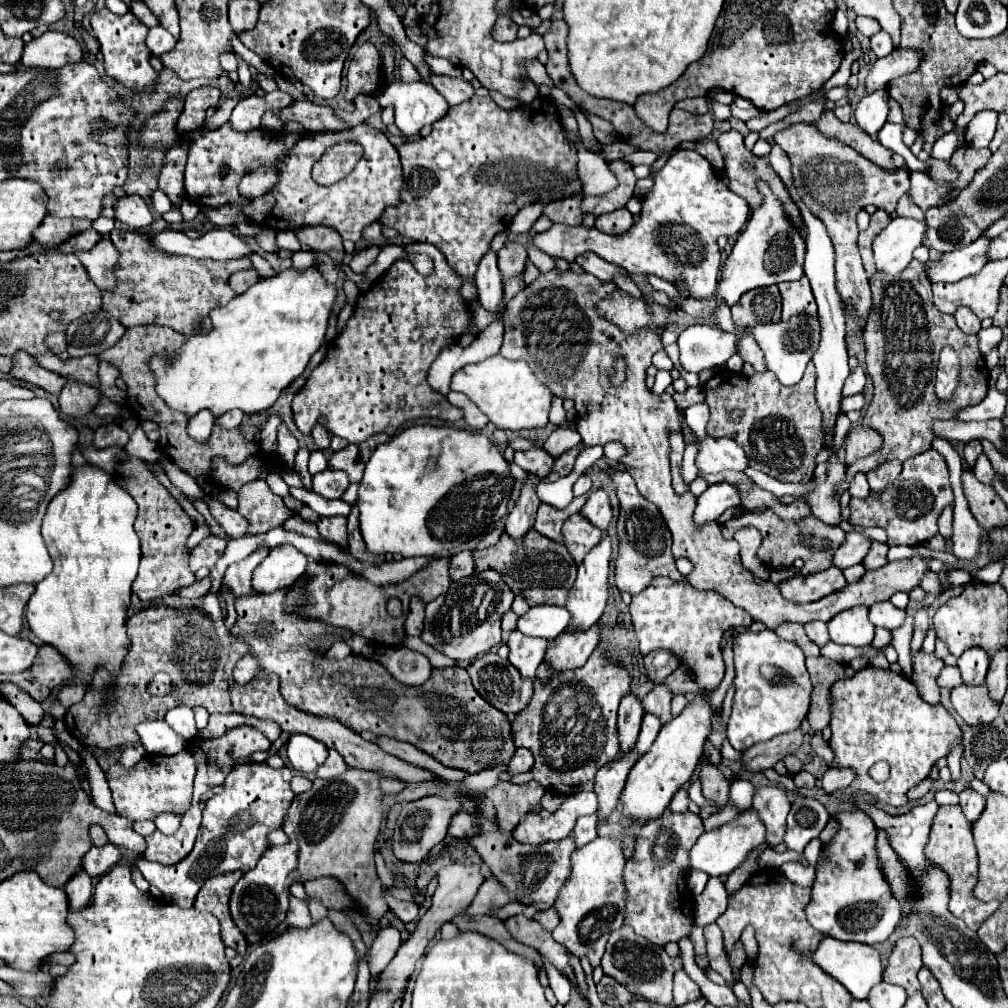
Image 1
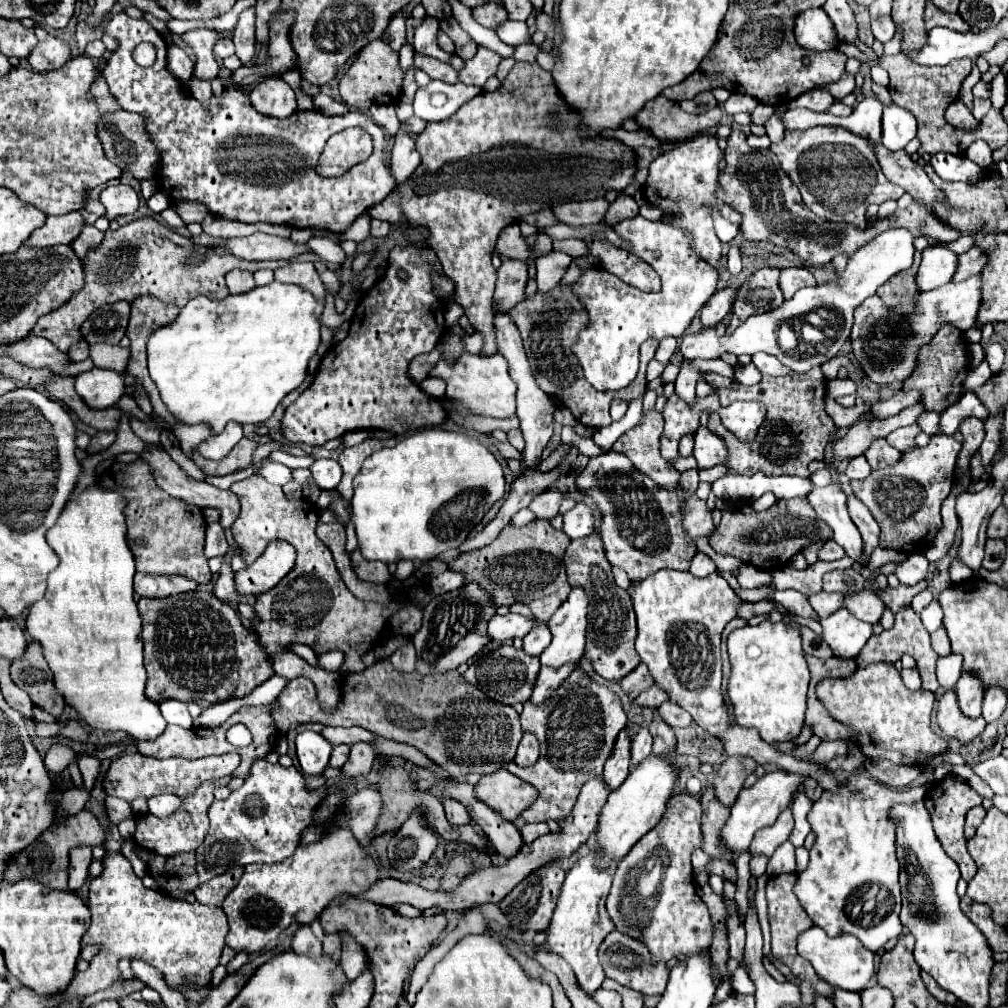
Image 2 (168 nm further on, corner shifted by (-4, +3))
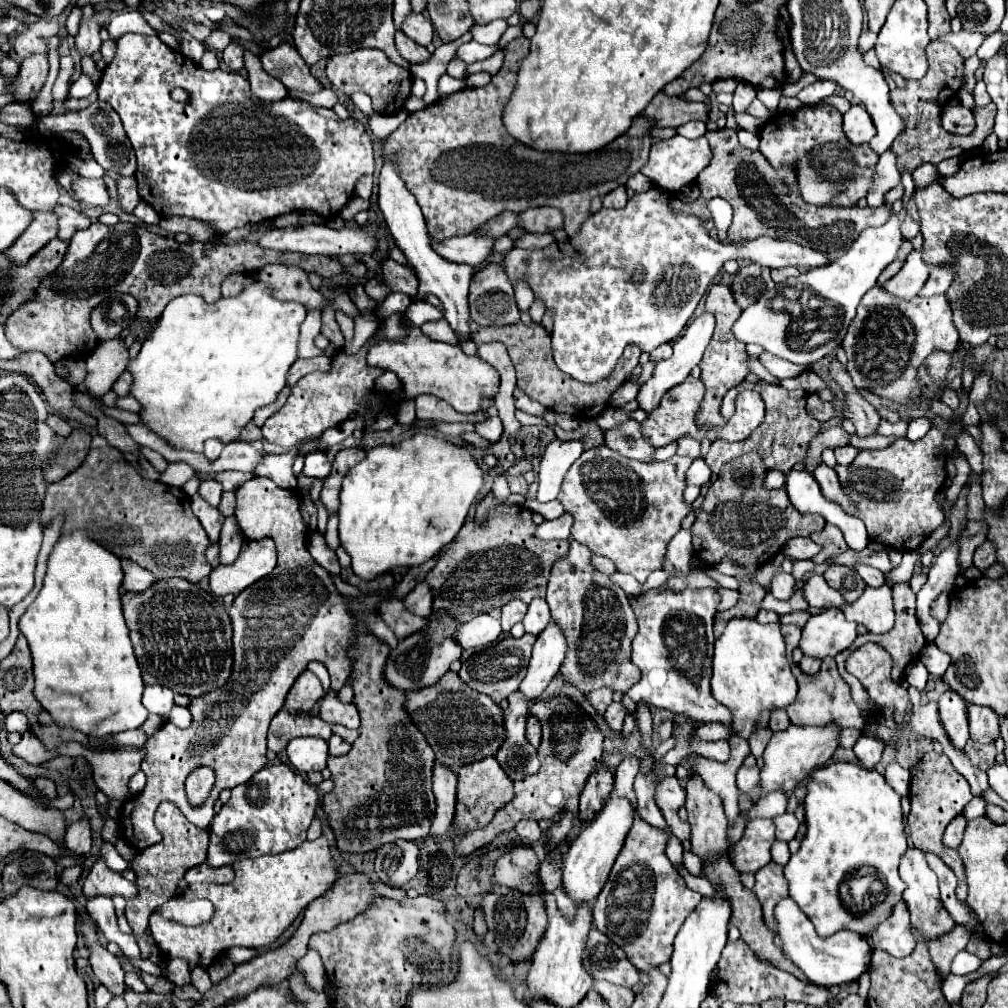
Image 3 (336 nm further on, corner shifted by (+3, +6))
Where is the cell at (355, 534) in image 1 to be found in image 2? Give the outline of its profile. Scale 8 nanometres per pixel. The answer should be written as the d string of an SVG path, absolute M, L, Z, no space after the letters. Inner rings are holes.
M352 552L350 556L352 560L352 566L354 566L354 572L360 580L366 580L366 582L372 582L372 584L388 584L390 582L390 572L388 572L388 566L384 562L368 562L362 558L362 554L358 552Z

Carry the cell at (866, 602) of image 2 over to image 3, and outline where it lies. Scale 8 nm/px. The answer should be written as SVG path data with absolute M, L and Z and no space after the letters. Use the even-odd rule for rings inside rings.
M811 575L807 579L805 599L807 599L809 607L815 607L815 609L831 609L831 607L843 609L845 605L849 605L839 591L835 591L833 587L827 585L823 575Z

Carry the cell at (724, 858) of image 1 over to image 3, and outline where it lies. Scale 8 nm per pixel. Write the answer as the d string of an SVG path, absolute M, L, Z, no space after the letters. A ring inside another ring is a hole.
M789 725L787 731L773 733L773 737L763 753L765 765L761 767L761 773L759 773L761 795L757 799L749 797L751 803L757 803L761 797L765 797L771 791L791 793L807 775L811 775L817 767L823 767L833 757L835 749L837 749L837 735L839 735L839 729L835 729L835 725L827 725L827 729Z

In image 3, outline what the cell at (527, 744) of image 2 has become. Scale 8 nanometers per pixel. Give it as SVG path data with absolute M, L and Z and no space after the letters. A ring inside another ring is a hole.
M533 715L527 719L527 741L533 747L539 747L539 741L541 741L541 725L539 725L539 719Z

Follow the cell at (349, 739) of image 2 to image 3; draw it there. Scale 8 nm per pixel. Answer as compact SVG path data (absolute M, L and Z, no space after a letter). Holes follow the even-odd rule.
M281 709L269 727L269 735L267 735L267 747L275 753L283 751L287 747L287 743L295 737L323 737L325 741L333 735L331 727L321 721L317 715L311 713L289 713L287 709Z

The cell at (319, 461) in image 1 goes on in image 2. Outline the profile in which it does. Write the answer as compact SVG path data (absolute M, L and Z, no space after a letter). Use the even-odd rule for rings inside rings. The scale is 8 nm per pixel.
M272 450L270 456L268 456L268 460L280 462L280 464L284 464L284 466L288 466L288 468L308 468L308 466L314 462L314 456L296 458L296 456L292 456L292 454L284 452L284 450Z

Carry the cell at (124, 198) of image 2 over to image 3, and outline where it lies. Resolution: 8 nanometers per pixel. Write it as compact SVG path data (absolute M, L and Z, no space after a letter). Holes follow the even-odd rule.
M77 179L73 183L73 191L77 191L79 199L87 205L107 205L109 203L109 191L103 179Z

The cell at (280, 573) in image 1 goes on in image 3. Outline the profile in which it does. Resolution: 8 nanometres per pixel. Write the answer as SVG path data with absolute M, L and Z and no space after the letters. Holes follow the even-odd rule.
M265 537L261 541L243 541L241 553L233 565L219 565L211 571L211 575L209 575L211 591L217 597L225 597L229 593L239 595L243 589L247 589L249 585L253 585L261 577L269 575L275 569L275 565L277 565L277 547L275 547L275 541L271 537Z

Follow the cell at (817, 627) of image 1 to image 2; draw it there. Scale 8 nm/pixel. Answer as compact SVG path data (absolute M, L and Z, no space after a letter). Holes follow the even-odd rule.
M776 590L774 596L786 610L790 610L796 616L804 616L804 618L812 618L812 620L820 620L818 614L810 608L810 602L806 600L806 594L800 594L796 590Z

